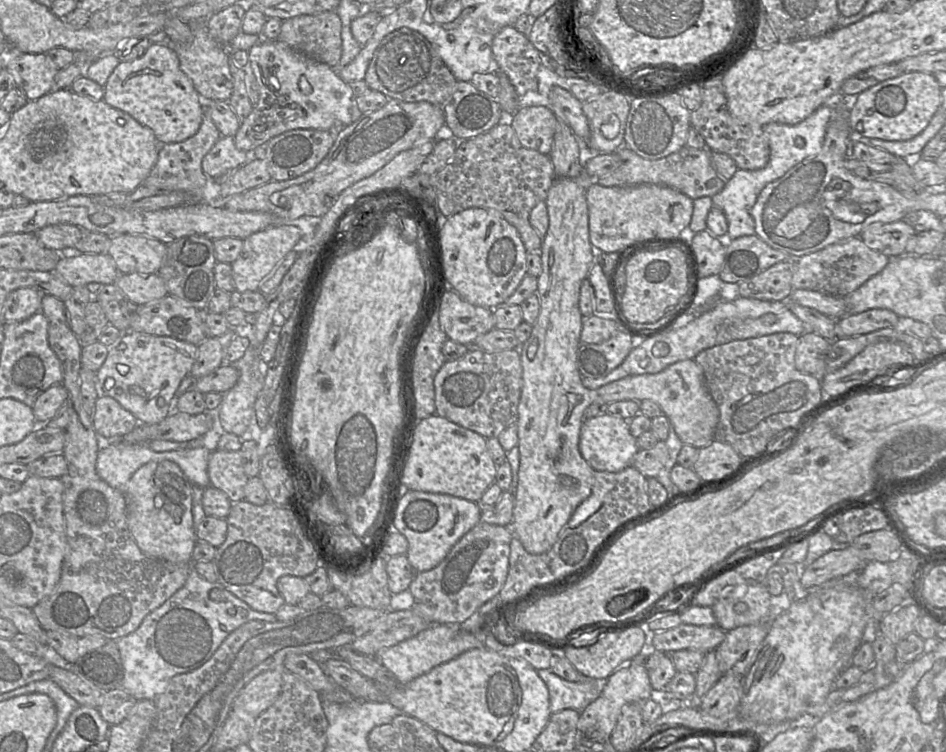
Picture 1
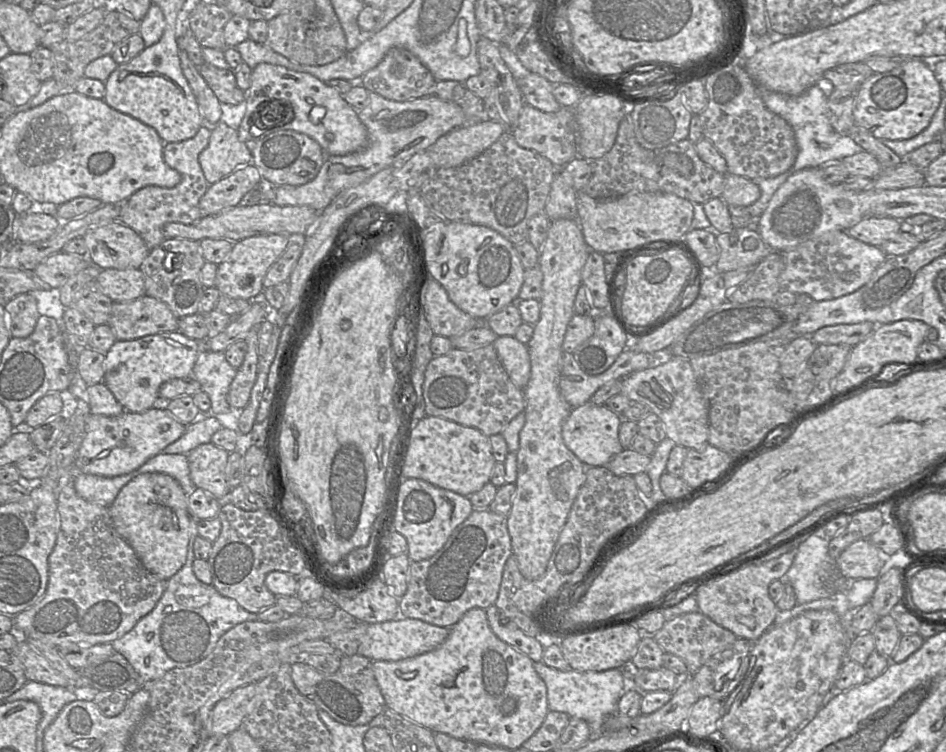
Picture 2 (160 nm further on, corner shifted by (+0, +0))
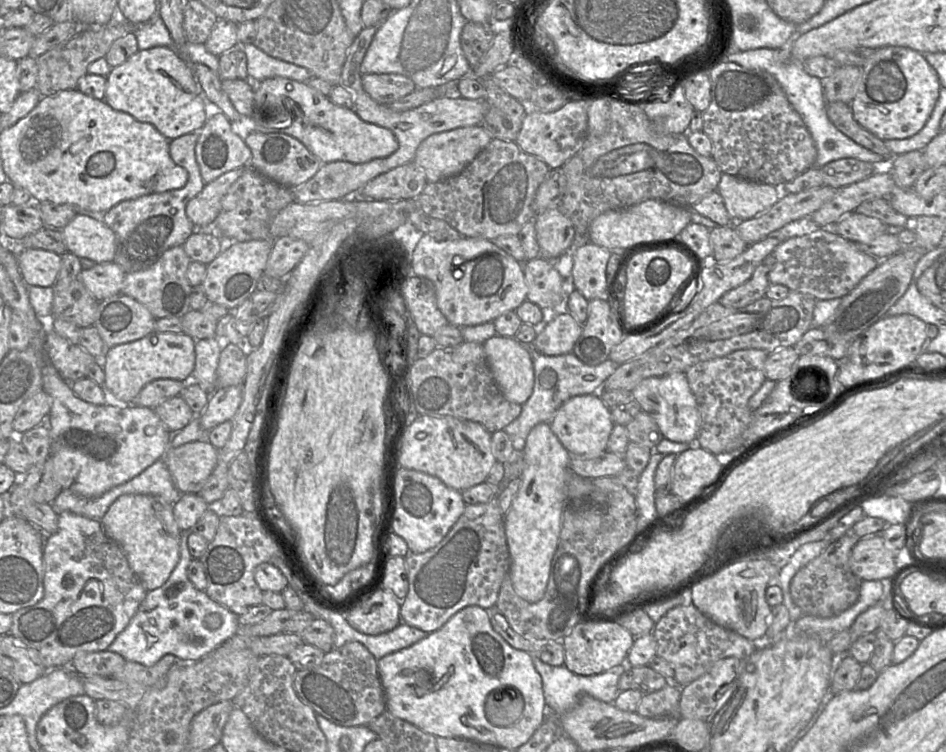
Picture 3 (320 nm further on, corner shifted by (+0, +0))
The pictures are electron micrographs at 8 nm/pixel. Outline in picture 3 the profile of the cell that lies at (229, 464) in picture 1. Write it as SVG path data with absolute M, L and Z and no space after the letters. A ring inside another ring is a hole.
M209 440L168 448L163 461L175 487L184 494L198 494L218 465L218 451Z

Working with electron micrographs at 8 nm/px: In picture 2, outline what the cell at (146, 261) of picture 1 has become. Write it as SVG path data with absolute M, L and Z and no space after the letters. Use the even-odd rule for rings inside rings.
M119 221L89 231L82 238L88 249L88 261L102 270L138 269L151 251L137 232Z

